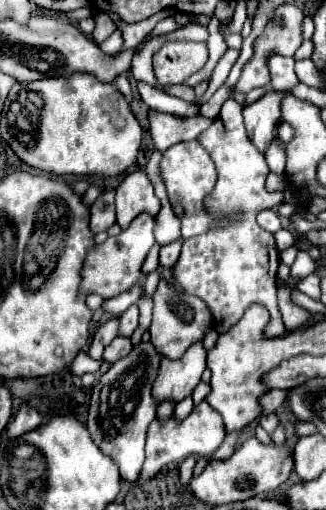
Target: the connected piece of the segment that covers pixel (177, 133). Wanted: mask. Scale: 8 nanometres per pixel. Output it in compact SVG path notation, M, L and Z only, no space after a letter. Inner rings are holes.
M151 110L151 136L155 142L155 148L165 152L173 144L179 144L183 140L195 140L201 132L205 132L213 120L197 114L191 118L179 118L173 114L161 114Z

